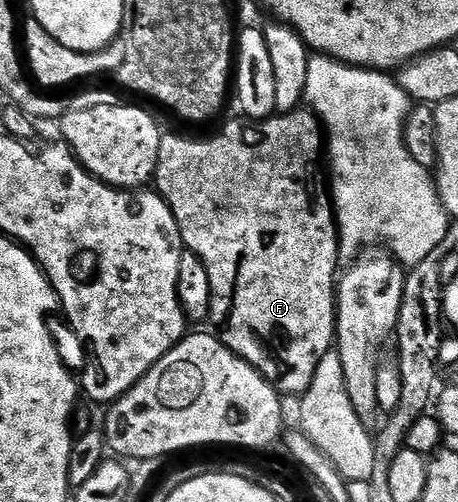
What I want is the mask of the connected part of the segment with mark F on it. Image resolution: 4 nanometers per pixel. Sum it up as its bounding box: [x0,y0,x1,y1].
[154,110,340,397]

